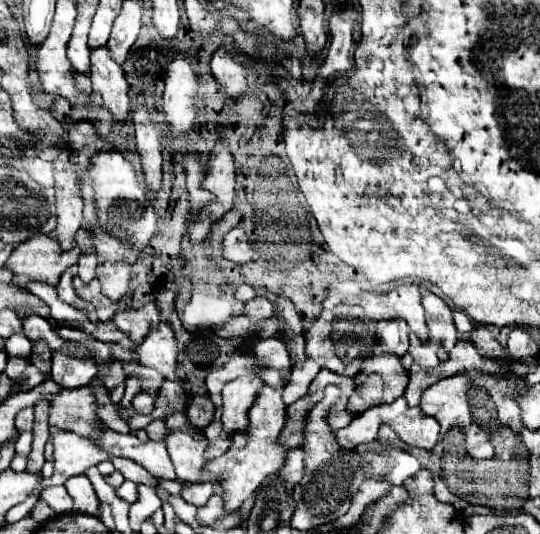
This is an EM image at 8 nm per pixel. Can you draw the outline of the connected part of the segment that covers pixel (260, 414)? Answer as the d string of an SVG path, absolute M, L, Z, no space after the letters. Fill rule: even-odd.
M263 385L257 399L253 401L247 417L249 417L249 425L245 431L237 431L233 435L233 445L227 453L223 453L221 457L209 461L205 467L209 471L213 471L223 487L223 499L225 499L225 509L227 511L235 511L241 507L241 503L251 497L257 487L261 487L261 483L275 471L279 471L283 467L283 461L287 457L287 447L281 445L279 435L287 423L287 405L281 399L283 387L271 387L271 385Z

